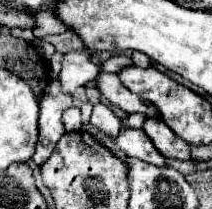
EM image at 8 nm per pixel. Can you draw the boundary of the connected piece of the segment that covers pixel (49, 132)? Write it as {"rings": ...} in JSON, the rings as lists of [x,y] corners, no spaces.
{"rings":[[[55,53],[49,59],[49,85],[45,87],[45,95],[41,99],[41,117],[39,117],[39,141],[33,155],[33,161],[37,165],[43,165],[43,161],[53,153],[57,141],[65,135],[65,127],[61,121],[61,115],[65,109],[73,105],[71,95],[65,93],[59,87],[59,73],[61,73],[61,59],[64,55]]]}

